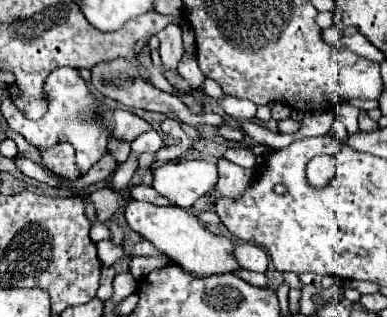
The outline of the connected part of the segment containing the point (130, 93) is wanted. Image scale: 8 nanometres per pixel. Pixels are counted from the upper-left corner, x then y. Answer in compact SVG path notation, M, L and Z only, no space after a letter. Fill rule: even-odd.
M116 59L116 63L100 63L98 67L92 69L92 85L106 97L116 99L118 103L126 105L127 108L148 109L148 111L158 113L174 113L182 122L197 126L200 124L211 124L215 126L222 126L226 124L224 118L218 114L198 114L194 115L188 111L188 107L182 103L178 97L170 95L170 93L156 89L150 83L142 83L142 79L138 79L138 71L132 63L126 63L126 59Z

